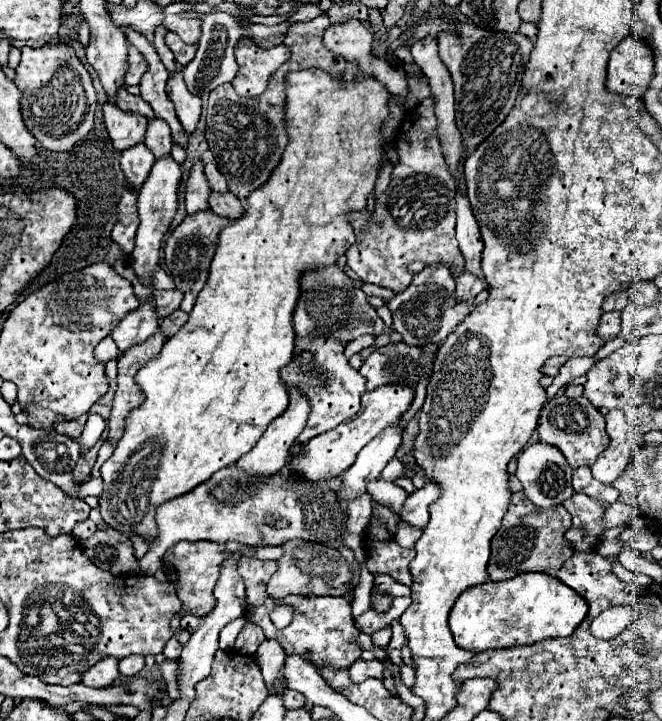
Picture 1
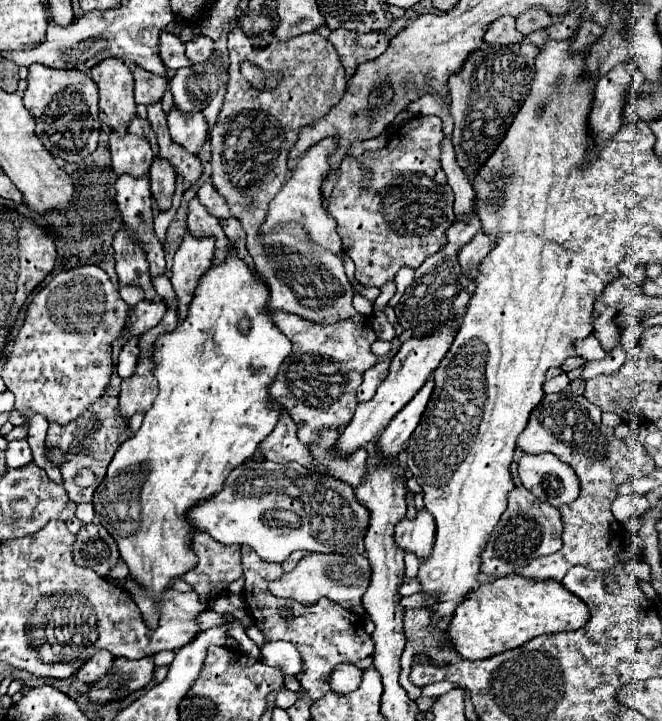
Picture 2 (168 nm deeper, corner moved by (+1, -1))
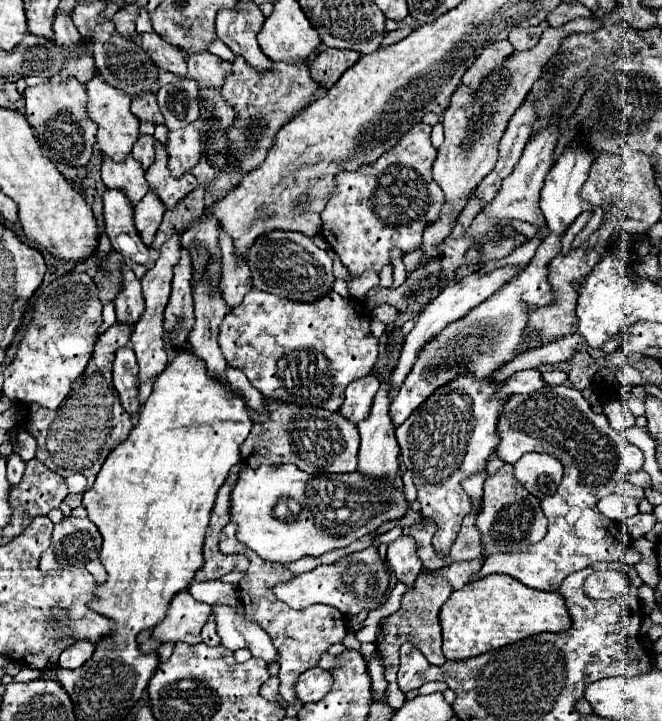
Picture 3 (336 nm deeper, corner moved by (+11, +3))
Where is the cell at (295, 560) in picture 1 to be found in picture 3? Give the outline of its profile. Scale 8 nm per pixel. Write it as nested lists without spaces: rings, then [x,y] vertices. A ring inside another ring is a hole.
[[[371,546],[361,552],[347,554],[335,564],[321,564],[311,572],[303,572],[287,582],[279,582],[277,586],[273,586],[273,594],[295,610],[303,610],[311,604],[329,604],[339,608],[347,616],[355,616],[361,610],[377,608],[387,588],[389,588],[389,574],[385,570],[385,562],[379,556],[377,548]]]

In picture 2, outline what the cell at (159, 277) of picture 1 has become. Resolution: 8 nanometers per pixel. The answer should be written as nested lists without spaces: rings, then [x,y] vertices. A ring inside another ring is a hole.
[[[119,176],[115,184],[115,200],[119,206],[121,220],[127,228],[131,228],[131,238],[143,244],[143,252],[149,262],[151,276],[159,276],[165,272],[165,252],[163,244],[157,240],[153,232],[153,212],[151,212],[151,190],[147,178]]]

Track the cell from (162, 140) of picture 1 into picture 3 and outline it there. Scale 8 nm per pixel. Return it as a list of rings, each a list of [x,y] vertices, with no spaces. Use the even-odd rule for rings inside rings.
[[[149,190],[145,194],[145,198],[135,206],[135,226],[141,232],[141,238],[145,240],[145,244],[153,242],[153,236],[161,224],[165,206],[161,204],[161,200],[157,200],[157,192]]]

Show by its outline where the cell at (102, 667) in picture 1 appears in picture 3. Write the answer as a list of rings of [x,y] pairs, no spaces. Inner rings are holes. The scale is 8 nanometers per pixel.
[[[79,642],[69,646],[67,650],[61,652],[59,656],[59,668],[67,668],[67,670],[75,670],[79,666],[83,666],[95,652],[95,644],[91,642]]]

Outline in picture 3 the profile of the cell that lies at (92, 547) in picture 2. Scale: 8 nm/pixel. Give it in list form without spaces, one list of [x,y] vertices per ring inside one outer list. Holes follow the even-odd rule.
[[[65,518],[53,528],[53,542],[41,556],[41,570],[75,570],[85,568],[87,562],[97,560],[101,552],[101,534],[97,526],[85,518]]]

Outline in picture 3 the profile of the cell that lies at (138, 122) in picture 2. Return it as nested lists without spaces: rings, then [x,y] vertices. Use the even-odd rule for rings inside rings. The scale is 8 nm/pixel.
[[[141,134],[137,138],[137,142],[135,142],[135,146],[133,146],[131,154],[133,154],[133,158],[137,158],[141,162],[143,168],[147,168],[147,164],[153,162],[153,142],[155,142],[153,136]]]

